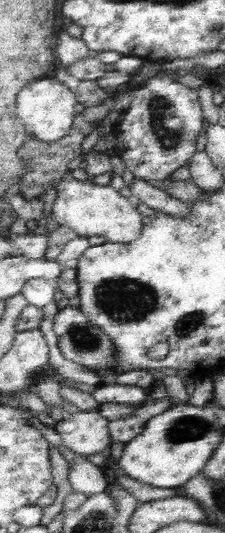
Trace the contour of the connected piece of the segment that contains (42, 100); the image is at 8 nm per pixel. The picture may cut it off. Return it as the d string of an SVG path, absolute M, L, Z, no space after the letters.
M51 75L33 81L25 89L21 89L17 97L17 115L25 123L27 133L31 133L30 137L37 138L43 143L55 143L69 135L77 103L76 95L63 82L59 82Z

